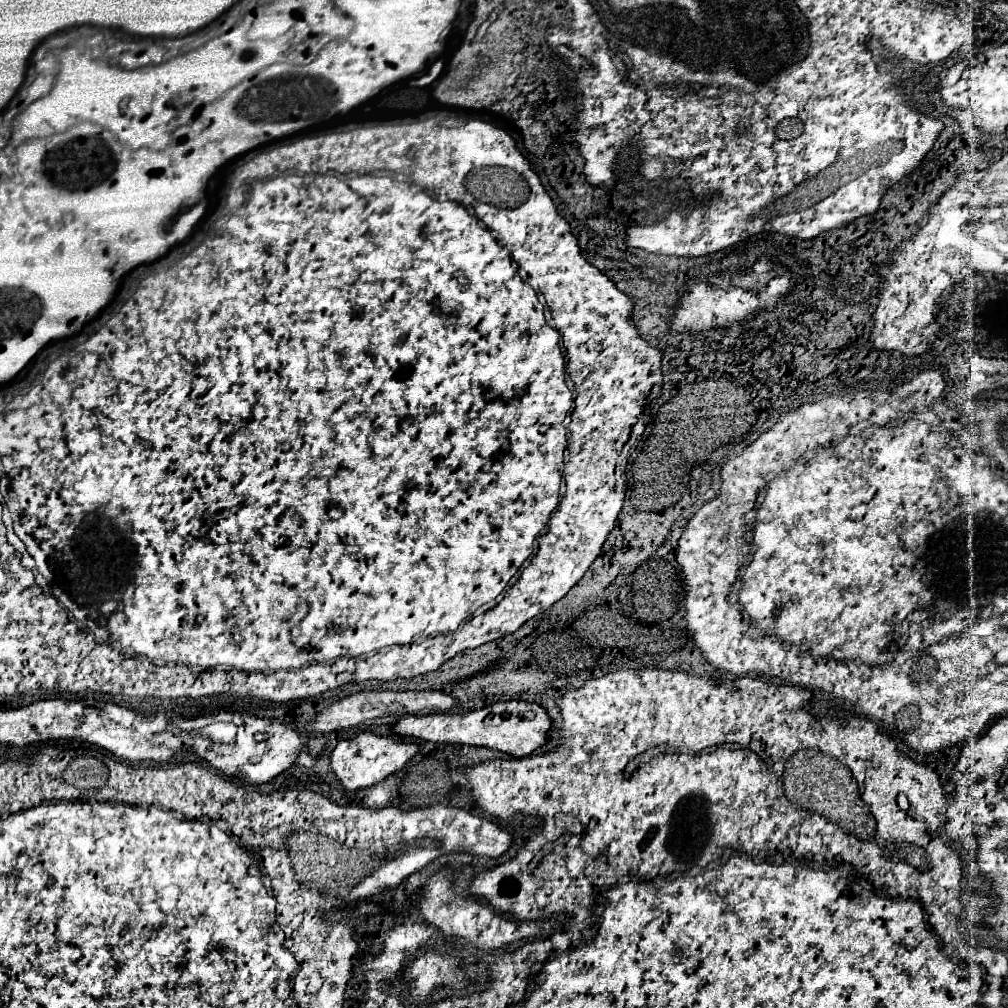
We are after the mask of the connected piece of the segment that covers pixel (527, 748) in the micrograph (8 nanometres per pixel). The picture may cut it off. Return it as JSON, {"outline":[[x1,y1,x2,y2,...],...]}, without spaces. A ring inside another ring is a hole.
{"outline":[[510,700,510,702,496,702,492,706,468,714,444,712,444,714,428,714,428,716,406,716,394,726,394,732,400,736,414,736,432,742,486,746,486,748,506,752,514,758,524,758,548,742,550,728,552,728,552,720,540,704]]}

